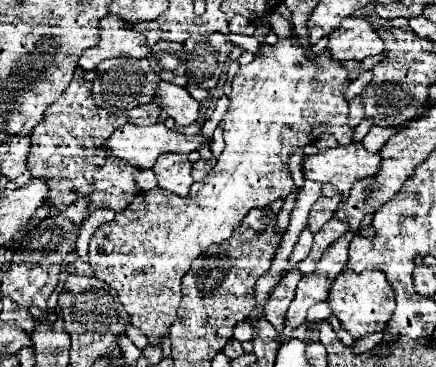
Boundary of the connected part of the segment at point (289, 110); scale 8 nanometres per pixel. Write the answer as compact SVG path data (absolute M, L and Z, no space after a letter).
M299 38L279 40L275 46L267 46L267 44L265 44L265 46L261 48L261 54L255 56L255 60L253 60L251 64L241 66L239 72L237 72L237 76L235 76L235 80L233 80L233 90L231 90L231 94L229 94L231 104L229 104L227 114L225 114L223 120L221 120L221 130L223 130L223 138L225 138L225 150L223 150L223 154L219 156L219 160L217 160L217 164L213 166L213 170L205 176L205 180L203 180L203 182L195 182L195 184L191 186L191 192L189 192L185 198L181 198L181 196L177 196L177 194L171 194L171 192L167 192L167 190L163 190L163 188L159 188L159 186L153 188L153 190L149 190L149 192L139 192L139 194L135 196L135 200L131 202L129 208L125 208L123 212L119 212L113 222L103 224L103 226L93 234L91 244L89 244L89 264L93 266L95 276L97 276L99 280L107 282L107 284L117 292L117 296L119 296L119 300L121 300L125 312L129 314L129 322L131 322L135 328L139 328L139 330L149 338L151 344L161 342L165 330L173 324L173 320L175 320L175 316L177 316L177 308L179 308L179 302L181 302L181 278L183 278L185 272L189 270L191 262L193 262L195 258L199 258L211 244L217 244L217 242L227 240L227 238L233 234L233 230L241 224L241 220L249 214L249 210L261 208L261 206L269 206L273 200L285 200L285 198L295 190L295 182L293 182L293 178L291 178L291 174L289 174L289 168L287 168L291 152L293 152L295 148L299 148L299 146L307 146L309 142L315 142L315 140L317 140L321 134L325 134L325 132L327 132L327 134L333 134L339 144L349 144L349 142L351 142L353 128L347 124L347 100L343 98L345 88L349 86L347 74L349 74L349 70L345 70L343 64L339 64L339 62L329 62L329 58L325 58L325 52L323 52L321 56L317 56L317 64L315 64L311 58L307 58L307 56L305 56L305 50L303 50L301 44L299 44Z

